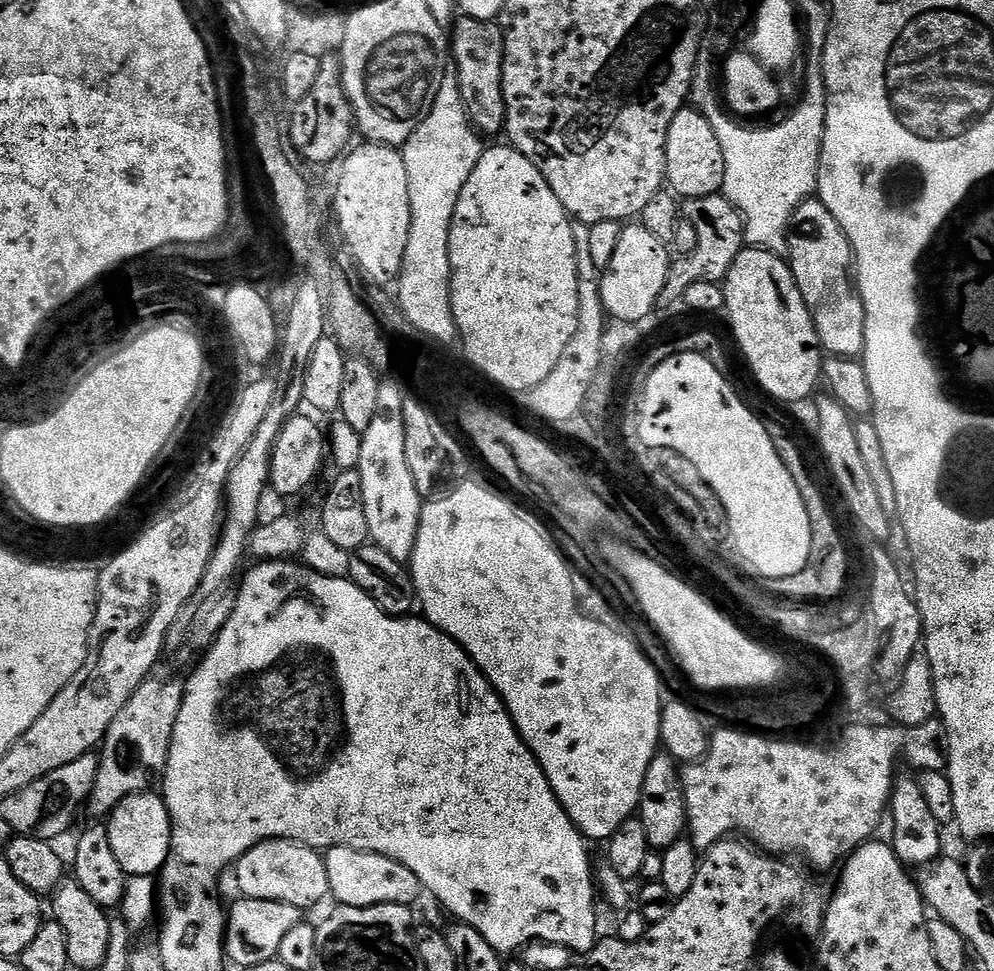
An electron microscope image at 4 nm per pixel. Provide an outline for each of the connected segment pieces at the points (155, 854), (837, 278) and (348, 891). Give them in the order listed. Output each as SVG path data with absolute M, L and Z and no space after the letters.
M159 791L135 792L122 798L107 817L106 827L114 858L118 858L118 866L122 866L125 876L156 876L164 867L170 854L172 816Z
M809 198L796 207L788 238L787 263L810 310L821 349L828 356L860 358L866 342L866 314L860 293L854 287L852 247L834 214L826 210L819 198Z
M346 846L327 849L323 853L324 865L326 866L326 878L331 899L336 899L337 905L345 908L365 908L366 906L378 906L379 904L406 904L415 905L415 900L422 895L422 889L418 878L414 878L411 870L406 870L394 858L386 858L382 854L354 850Z

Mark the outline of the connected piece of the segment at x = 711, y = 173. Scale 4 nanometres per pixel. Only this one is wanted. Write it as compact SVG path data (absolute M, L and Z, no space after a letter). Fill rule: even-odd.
M685 106L678 114L674 114L674 122L670 122L670 130L666 134L666 184L677 197L684 200L715 196L723 189L726 174L726 158L722 154L722 146L718 142L718 134L714 134L714 126L702 118L697 108Z

